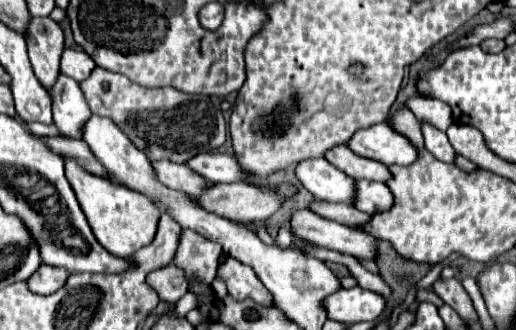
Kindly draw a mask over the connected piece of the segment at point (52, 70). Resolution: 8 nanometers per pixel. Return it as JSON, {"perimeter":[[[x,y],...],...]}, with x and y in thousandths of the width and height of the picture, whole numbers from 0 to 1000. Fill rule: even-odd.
{"perimeter":[[[62,55],[50,91],[54,164],[70,236],[93,273],[116,230],[116,158],[124,152],[124,103],[101,55]]]}

